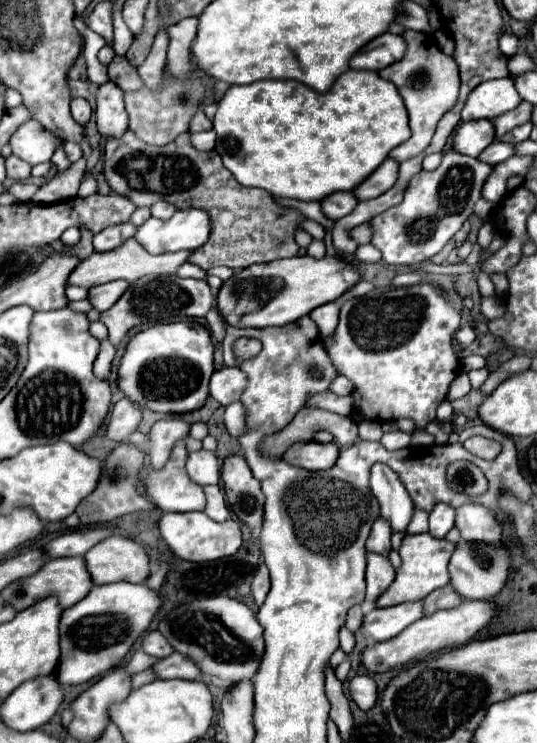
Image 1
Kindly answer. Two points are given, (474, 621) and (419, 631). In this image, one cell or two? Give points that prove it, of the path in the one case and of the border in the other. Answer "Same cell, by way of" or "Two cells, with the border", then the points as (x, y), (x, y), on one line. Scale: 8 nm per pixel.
Same cell, by way of (447, 629)

